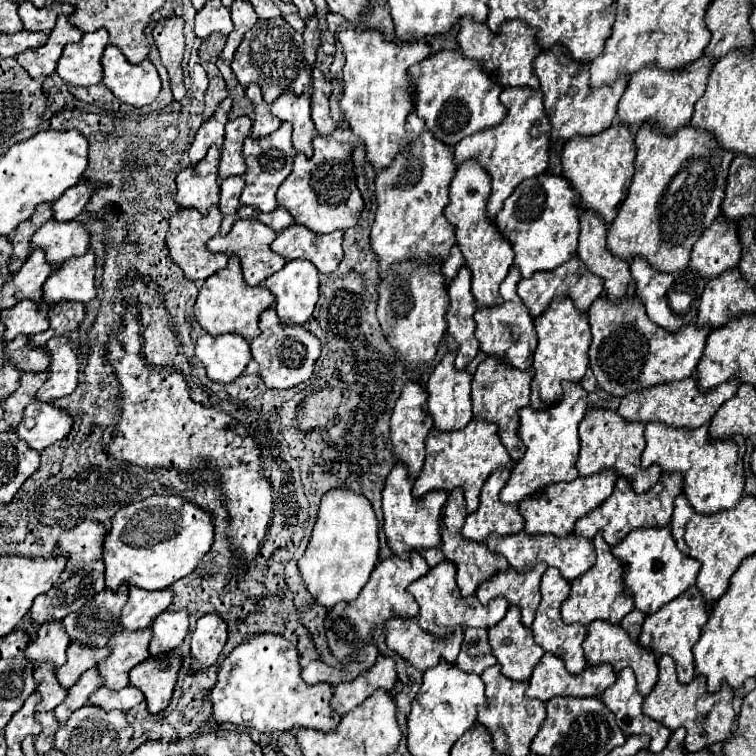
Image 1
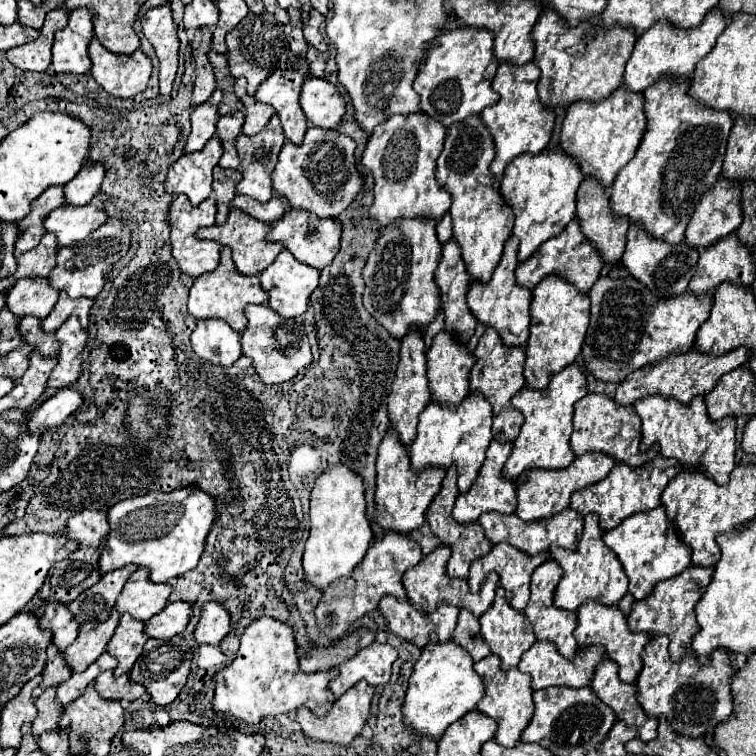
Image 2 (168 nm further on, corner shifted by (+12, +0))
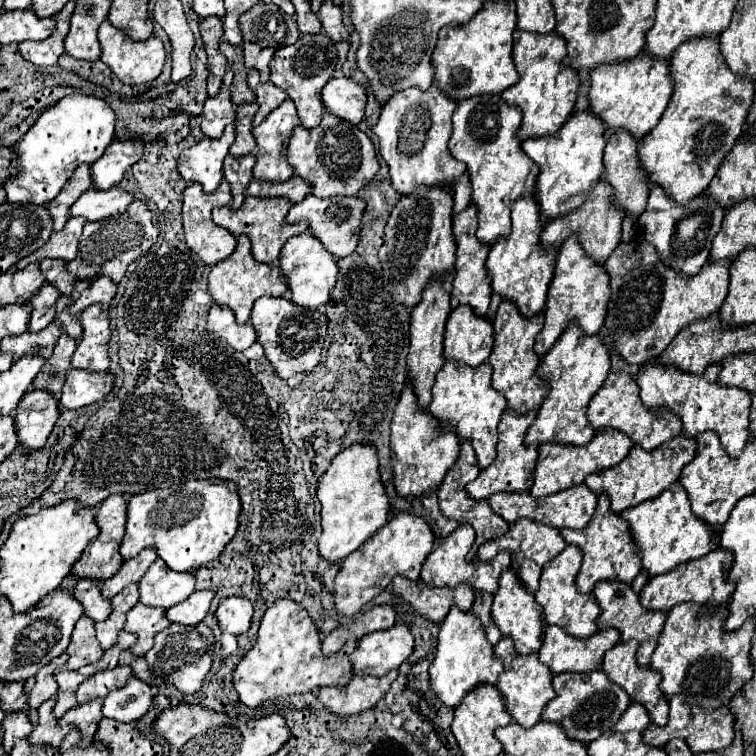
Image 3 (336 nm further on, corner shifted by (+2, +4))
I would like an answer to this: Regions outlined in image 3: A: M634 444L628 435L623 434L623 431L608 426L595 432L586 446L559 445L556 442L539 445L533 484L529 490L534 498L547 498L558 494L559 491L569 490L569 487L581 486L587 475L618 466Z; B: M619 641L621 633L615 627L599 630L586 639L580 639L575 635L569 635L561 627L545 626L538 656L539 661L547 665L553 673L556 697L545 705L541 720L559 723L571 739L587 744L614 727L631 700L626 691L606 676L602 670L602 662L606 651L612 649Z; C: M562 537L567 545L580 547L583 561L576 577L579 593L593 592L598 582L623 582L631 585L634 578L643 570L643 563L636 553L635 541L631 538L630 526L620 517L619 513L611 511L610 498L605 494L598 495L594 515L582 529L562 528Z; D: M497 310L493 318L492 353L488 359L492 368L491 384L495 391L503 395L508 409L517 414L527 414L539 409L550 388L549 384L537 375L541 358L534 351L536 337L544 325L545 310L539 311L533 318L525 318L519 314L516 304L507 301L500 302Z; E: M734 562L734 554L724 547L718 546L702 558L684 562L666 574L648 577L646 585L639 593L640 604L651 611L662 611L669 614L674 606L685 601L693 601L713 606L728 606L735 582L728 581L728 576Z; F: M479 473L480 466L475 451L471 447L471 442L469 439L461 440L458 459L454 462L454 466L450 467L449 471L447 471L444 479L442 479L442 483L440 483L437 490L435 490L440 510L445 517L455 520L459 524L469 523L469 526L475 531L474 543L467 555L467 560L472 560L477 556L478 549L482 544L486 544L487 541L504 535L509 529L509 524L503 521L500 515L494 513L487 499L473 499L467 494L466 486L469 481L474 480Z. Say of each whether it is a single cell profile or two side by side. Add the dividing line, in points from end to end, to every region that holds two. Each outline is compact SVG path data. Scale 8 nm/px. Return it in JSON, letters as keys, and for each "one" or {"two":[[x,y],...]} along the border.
{"A":"one","B":{"two":[[601,668],[587,670],[584,673],[564,671],[553,675]]},"C":"one","D":"one","E":"one","F":"one"}

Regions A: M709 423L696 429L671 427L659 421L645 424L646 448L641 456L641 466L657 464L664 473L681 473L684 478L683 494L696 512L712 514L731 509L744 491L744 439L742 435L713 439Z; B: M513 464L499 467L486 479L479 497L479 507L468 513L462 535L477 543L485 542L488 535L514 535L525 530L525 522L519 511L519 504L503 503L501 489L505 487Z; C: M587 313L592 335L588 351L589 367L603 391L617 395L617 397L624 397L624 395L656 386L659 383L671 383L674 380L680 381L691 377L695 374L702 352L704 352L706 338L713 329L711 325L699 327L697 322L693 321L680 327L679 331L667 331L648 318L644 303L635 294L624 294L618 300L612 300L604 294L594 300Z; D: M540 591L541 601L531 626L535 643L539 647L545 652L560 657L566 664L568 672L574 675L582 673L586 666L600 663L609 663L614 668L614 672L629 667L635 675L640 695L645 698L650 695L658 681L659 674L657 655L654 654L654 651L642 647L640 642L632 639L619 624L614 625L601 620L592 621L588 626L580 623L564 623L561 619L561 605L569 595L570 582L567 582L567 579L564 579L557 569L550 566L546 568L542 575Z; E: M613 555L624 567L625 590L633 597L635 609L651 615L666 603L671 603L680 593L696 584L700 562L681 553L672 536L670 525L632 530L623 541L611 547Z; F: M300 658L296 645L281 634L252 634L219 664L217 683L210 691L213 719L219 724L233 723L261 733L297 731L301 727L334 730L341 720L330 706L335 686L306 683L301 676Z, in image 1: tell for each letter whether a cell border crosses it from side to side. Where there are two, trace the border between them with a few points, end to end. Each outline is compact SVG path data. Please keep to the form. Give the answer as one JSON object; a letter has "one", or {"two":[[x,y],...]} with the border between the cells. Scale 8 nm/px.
{"A":"one","B":"one","C":"one","D":{"two":[[587,626],[581,646],[588,665]]},"E":"one","F":"one"}

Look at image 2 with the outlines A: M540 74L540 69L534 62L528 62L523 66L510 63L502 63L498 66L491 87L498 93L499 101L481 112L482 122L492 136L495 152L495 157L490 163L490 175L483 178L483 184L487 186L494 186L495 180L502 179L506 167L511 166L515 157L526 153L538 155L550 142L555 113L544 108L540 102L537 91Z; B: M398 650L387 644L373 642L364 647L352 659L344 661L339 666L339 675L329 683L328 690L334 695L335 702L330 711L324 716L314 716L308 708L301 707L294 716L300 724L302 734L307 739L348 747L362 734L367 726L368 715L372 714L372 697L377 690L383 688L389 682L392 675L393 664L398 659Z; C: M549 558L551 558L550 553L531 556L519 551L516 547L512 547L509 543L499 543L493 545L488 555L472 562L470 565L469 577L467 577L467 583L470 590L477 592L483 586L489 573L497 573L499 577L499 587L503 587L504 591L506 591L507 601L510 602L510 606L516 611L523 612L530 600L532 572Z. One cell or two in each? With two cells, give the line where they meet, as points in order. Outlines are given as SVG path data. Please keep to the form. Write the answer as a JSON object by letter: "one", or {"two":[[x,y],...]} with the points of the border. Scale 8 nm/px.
{"A":"one","B":{"two":[[377,689],[365,680],[359,680],[350,689],[335,698]]},"C":"one"}

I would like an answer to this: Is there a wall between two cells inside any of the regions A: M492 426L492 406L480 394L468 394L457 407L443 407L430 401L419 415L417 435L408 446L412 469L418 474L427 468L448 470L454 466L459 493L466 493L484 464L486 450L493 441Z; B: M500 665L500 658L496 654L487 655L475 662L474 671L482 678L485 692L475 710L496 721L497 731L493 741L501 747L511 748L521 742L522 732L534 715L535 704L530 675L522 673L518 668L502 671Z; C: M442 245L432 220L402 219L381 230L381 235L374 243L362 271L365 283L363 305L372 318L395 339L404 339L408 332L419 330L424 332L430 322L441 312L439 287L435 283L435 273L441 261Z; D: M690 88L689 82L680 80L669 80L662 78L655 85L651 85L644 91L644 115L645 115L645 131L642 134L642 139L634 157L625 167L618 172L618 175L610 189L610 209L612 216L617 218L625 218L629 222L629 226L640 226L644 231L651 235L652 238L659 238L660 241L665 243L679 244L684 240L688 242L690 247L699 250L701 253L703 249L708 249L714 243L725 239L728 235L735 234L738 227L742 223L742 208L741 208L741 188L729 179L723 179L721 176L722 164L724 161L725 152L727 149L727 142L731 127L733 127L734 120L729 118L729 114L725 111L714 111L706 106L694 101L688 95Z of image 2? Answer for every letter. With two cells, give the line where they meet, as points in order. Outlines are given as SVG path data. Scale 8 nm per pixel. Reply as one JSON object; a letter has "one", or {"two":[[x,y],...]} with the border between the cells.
{"A":"one","B":"one","C":"one","D":{"two":[[720,176],[695,204],[685,228],[685,239]]}}

